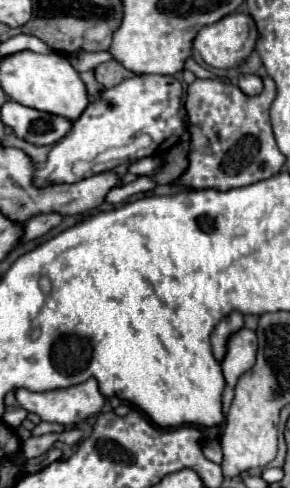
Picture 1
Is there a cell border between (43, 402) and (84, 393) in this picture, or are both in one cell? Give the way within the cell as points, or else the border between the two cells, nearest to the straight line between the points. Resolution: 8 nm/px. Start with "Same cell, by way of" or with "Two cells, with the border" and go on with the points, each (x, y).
Same cell, by way of (63, 398)

